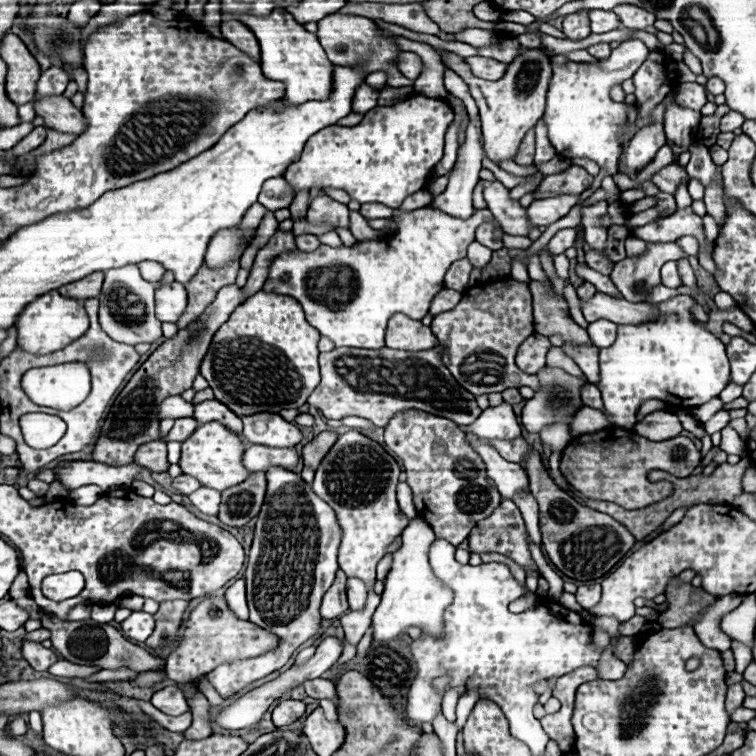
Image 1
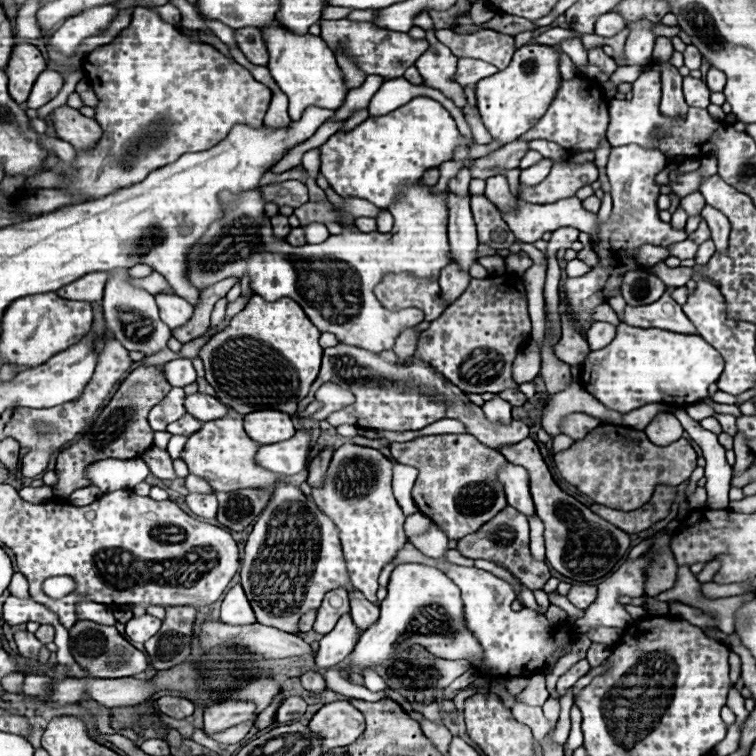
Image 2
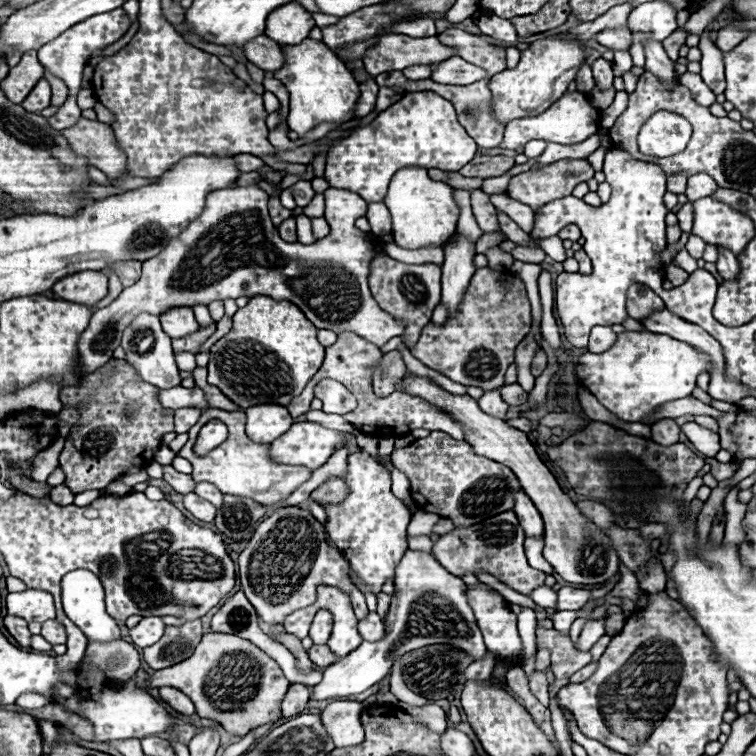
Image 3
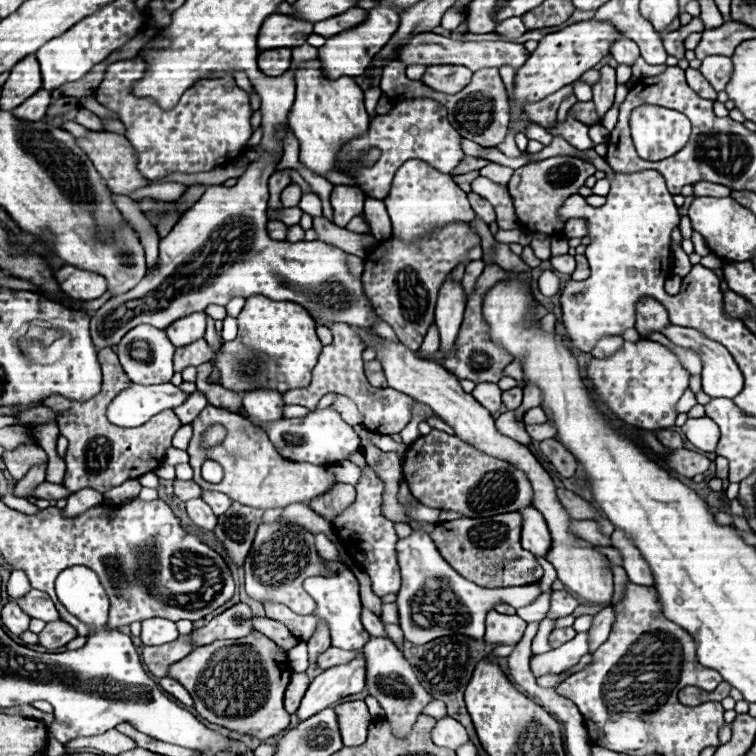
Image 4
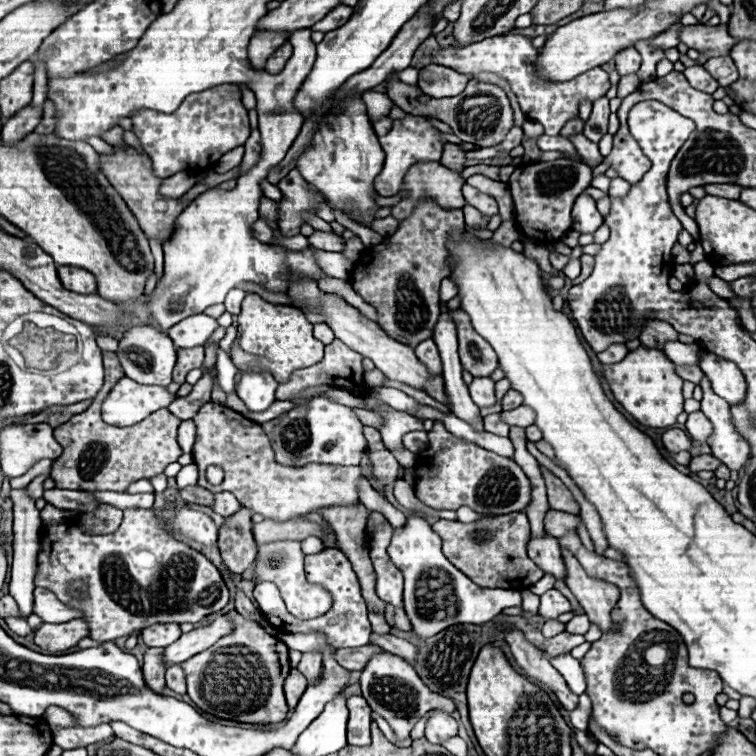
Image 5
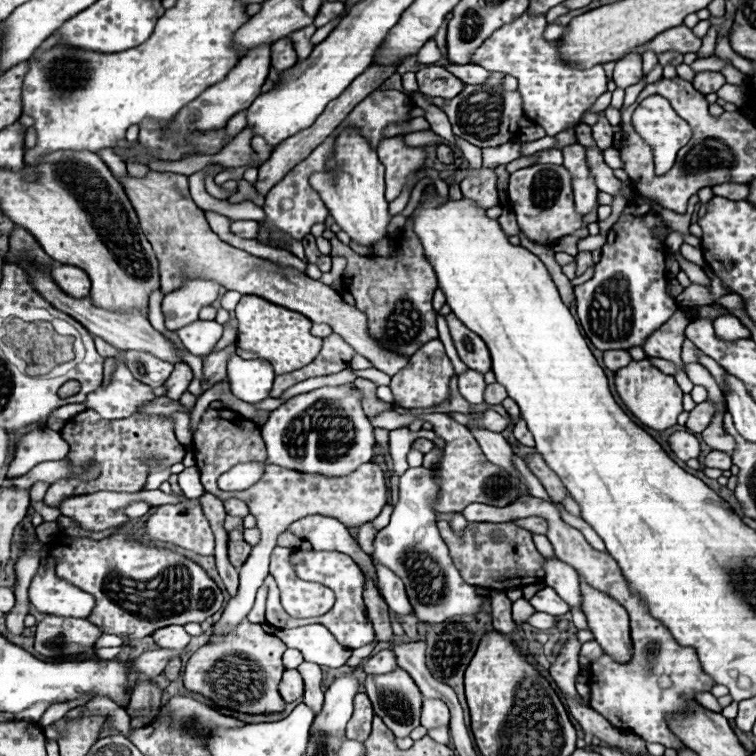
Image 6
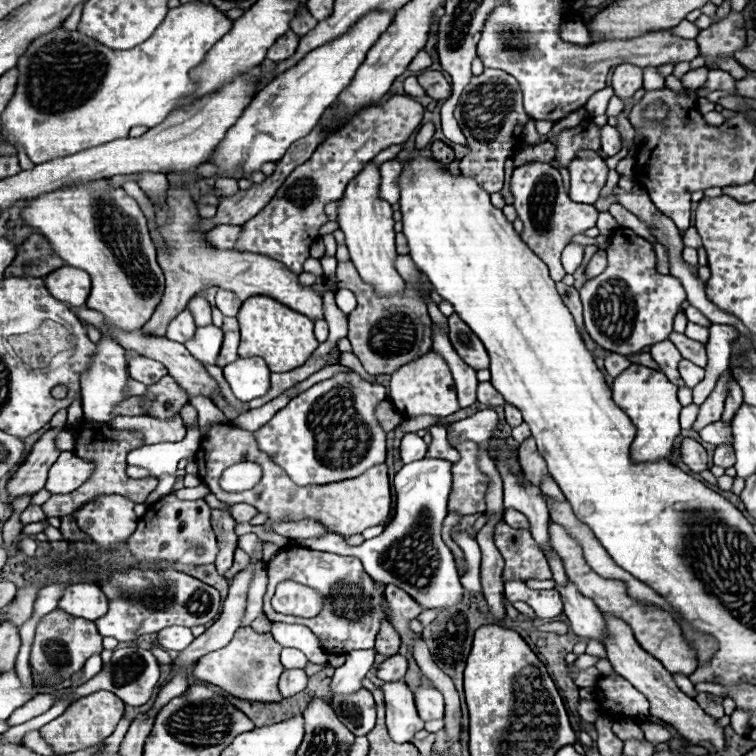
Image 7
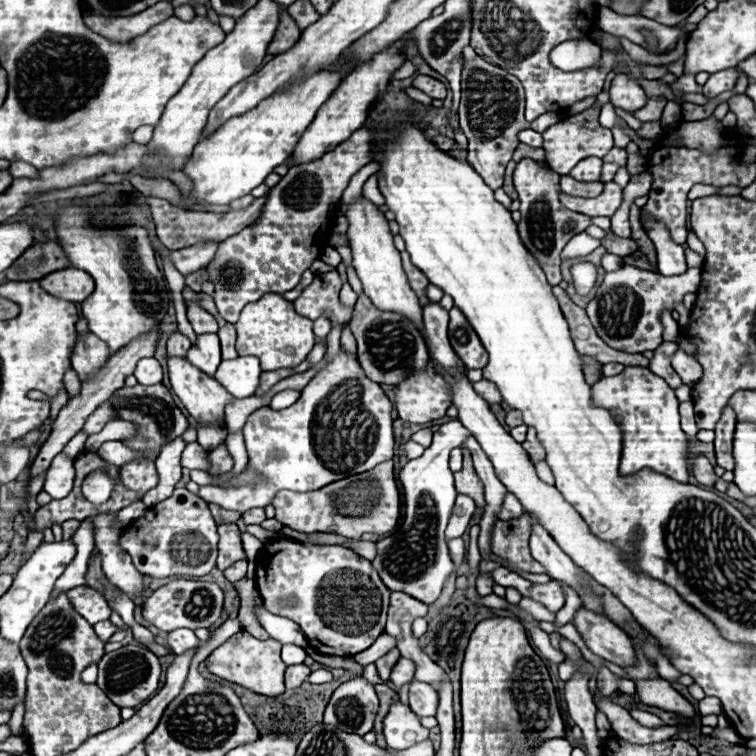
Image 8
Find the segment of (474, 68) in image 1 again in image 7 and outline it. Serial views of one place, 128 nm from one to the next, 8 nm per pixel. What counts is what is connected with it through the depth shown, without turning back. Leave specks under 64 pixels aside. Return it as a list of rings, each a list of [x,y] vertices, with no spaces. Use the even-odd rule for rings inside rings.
[[[426,70],[426,72],[418,74],[418,82],[420,82],[420,86],[426,90],[426,94],[430,98],[434,98],[434,100],[450,98],[450,84],[440,72]]]

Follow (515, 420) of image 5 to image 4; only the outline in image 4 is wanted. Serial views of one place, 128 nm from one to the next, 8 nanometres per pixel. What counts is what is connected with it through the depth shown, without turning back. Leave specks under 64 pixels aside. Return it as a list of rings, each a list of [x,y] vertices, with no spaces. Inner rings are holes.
[[[538,406],[538,408],[530,408],[526,414],[524,414],[524,424],[544,424],[546,422],[546,414],[544,410]]]

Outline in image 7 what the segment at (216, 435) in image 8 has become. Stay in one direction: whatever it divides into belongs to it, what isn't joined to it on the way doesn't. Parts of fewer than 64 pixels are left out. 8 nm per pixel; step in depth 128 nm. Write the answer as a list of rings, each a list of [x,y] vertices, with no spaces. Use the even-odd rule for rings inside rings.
[[[194,396],[190,398],[190,402],[196,412],[198,412],[198,428],[200,428],[200,436],[204,438],[208,434],[208,426],[212,424],[226,424],[226,416],[222,414],[222,410],[218,410],[208,398],[202,398],[202,396]]]

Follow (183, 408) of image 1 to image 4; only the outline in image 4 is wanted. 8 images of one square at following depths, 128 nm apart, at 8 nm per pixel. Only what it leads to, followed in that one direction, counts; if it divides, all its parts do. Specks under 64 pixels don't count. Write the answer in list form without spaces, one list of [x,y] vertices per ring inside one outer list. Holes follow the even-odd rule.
[[[138,324],[132,328],[118,344],[118,358],[128,374],[128,378],[136,384],[164,384],[172,380],[174,366],[172,366],[172,356],[174,356],[174,344],[170,344],[168,336],[164,330],[154,328],[150,324]]]

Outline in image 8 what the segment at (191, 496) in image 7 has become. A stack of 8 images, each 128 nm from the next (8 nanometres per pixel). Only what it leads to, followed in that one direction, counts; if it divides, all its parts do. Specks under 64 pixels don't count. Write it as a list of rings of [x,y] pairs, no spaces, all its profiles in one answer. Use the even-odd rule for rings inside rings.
[[[340,348],[340,352],[338,352],[338,354],[336,354],[336,356],[334,356],[324,368],[320,368],[320,370],[316,372],[316,376],[306,384],[306,388],[302,390],[300,398],[298,398],[290,408],[284,408],[284,410],[272,410],[272,408],[268,408],[268,406],[264,406],[264,408],[258,408],[256,412],[252,412],[250,418],[246,420],[246,436],[244,436],[244,438],[246,438],[248,466],[252,466],[252,468],[260,474],[260,480],[258,480],[256,484],[242,484],[242,486],[228,486],[228,488],[220,488],[220,486],[200,486],[198,496],[204,498],[206,502],[214,502],[214,504],[222,506],[224,510],[246,512],[246,510],[250,510],[250,508],[266,508],[266,506],[270,504],[270,500],[272,500],[280,490],[312,492],[312,490],[324,488],[324,486],[330,484],[330,482],[336,482],[336,480],[348,478],[348,476],[358,474],[358,472],[366,472],[366,470],[370,470],[370,468],[374,468],[374,466],[378,466],[378,464],[382,464],[382,462],[386,462],[386,460],[390,460],[390,458],[394,456],[394,428],[392,428],[392,422],[394,422],[394,420],[392,420],[392,410],[394,410],[392,402],[386,398],[384,390],[382,390],[378,384],[374,384],[372,380],[366,378],[366,374],[364,374],[364,370],[360,368],[360,362],[356,360],[356,356],[352,356],[352,354],[348,354],[346,350]]]

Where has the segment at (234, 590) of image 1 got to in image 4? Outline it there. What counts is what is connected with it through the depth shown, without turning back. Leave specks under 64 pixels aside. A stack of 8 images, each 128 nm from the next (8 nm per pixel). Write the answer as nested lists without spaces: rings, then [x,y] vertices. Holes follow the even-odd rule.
[[[238,602],[236,606],[228,608],[226,612],[214,616],[206,626],[192,632],[188,638],[192,642],[192,650],[198,646],[212,644],[214,640],[226,638],[242,638],[252,632],[252,610],[248,604]]]

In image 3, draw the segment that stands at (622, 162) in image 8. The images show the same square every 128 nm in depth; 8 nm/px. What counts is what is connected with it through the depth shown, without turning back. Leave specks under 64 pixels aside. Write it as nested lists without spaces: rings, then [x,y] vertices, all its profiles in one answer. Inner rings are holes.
[[[598,58],[598,60],[592,64],[592,72],[594,72],[594,78],[596,78],[596,86],[598,86],[600,90],[612,88],[614,74],[612,74],[612,64],[610,64],[610,62],[606,62],[604,58]]]

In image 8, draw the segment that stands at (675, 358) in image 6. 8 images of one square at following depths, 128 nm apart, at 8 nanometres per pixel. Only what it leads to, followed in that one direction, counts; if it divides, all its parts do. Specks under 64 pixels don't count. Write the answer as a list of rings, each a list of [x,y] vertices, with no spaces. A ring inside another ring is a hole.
[[[674,342],[660,344],[660,348],[654,350],[654,358],[650,360],[650,366],[648,366],[656,376],[664,378],[668,382],[668,386],[674,388],[674,390],[682,386],[680,376],[670,366],[670,356],[676,352],[676,348],[678,348],[678,344],[674,344]]]

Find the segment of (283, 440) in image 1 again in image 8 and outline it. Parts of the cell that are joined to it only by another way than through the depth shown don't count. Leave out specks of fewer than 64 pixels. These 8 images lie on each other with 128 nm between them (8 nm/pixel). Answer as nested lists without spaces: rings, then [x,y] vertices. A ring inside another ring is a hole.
[[[238,356],[232,360],[222,360],[214,378],[234,396],[248,398],[254,396],[258,388],[260,362],[256,356]]]

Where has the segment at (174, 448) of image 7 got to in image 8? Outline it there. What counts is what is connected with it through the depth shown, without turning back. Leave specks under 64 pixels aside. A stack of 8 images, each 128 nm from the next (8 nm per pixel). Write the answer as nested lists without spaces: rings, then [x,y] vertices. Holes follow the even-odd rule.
[[[106,442],[98,448],[98,456],[108,462],[108,464],[114,464],[114,466],[122,466],[122,462],[126,460],[132,460],[134,458],[134,452],[130,452],[124,444],[120,442]]]

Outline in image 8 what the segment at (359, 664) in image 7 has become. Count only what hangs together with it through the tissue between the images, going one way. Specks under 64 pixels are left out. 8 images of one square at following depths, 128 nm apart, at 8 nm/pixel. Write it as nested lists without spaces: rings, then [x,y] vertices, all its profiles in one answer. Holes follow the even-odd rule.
[[[382,634],[382,636],[378,636],[378,640],[376,640],[366,652],[362,652],[362,654],[358,654],[358,656],[352,656],[352,660],[358,662],[358,664],[362,664],[362,666],[366,666],[366,664],[372,664],[372,662],[376,662],[378,658],[382,658],[382,656],[384,656],[386,652],[390,652],[394,646],[396,646],[396,638],[390,636],[390,634]]]

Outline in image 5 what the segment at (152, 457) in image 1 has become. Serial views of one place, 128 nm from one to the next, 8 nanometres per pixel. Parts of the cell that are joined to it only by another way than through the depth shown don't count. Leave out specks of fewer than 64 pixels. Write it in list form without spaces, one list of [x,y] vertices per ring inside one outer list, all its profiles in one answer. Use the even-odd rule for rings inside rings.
[[[190,486],[190,488],[180,490],[180,496],[186,502],[192,502],[192,504],[202,504],[202,506],[212,506],[214,504],[214,494],[206,488],[198,488],[198,486]]]

